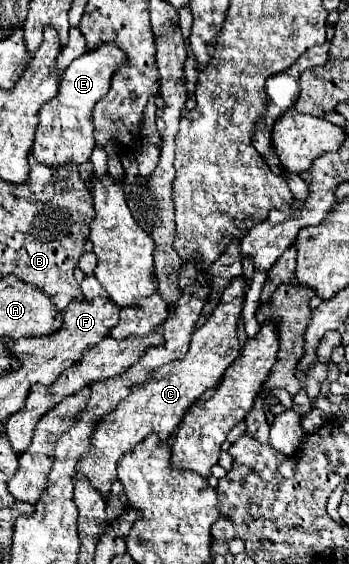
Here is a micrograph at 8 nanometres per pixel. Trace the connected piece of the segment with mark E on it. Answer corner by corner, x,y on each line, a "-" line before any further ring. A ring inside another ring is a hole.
110,42
110,44
100,44
96,50
82,54
64,70
58,86
58,96
52,98
38,114
40,124
32,146
32,154
36,156
38,162
54,168
64,166
70,160
74,160
76,164
88,162
96,146
92,110
96,102
104,98
104,94
108,94
112,74
122,66
124,60
126,60
124,52

